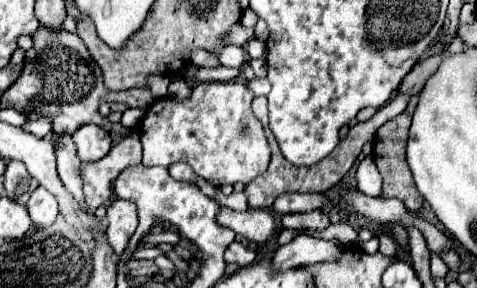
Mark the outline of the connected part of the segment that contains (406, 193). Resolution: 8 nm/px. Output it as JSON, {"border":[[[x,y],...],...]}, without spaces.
{"border":[[[412,96],[408,108],[398,114],[396,118],[388,120],[384,126],[378,128],[376,132],[376,138],[374,138],[374,152],[372,152],[372,158],[384,178],[384,186],[382,186],[382,198],[398,198],[404,202],[404,206],[410,210],[410,212],[416,212],[424,198],[422,194],[416,190],[414,186],[414,180],[412,180],[412,172],[406,164],[406,142],[408,142],[408,128],[410,128],[410,120],[412,120],[412,114],[414,114],[414,108],[418,104],[418,96]]]}

